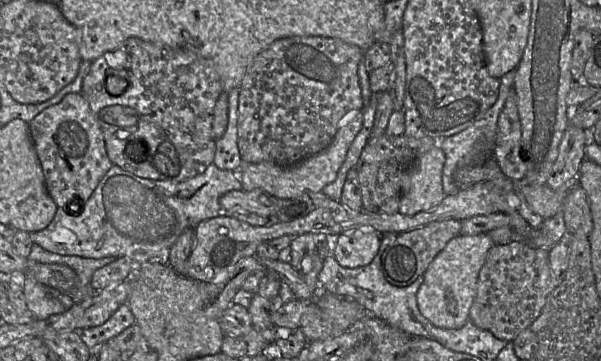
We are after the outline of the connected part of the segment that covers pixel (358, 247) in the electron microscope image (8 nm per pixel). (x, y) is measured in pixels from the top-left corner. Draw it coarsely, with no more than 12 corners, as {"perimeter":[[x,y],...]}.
{"perimeter":[[370,226],[348,229],[333,240],[344,267],[367,265],[382,235]]}

